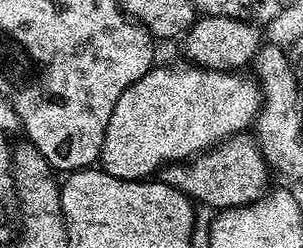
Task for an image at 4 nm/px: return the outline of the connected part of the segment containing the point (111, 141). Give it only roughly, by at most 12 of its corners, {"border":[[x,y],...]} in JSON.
{"border":[[154,65],[115,101],[100,170],[148,180],[240,135],[245,73]]}

